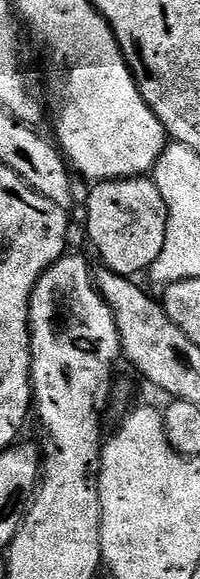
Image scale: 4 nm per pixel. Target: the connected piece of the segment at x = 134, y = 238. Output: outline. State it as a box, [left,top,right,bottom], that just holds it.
[85,177,167,276]

